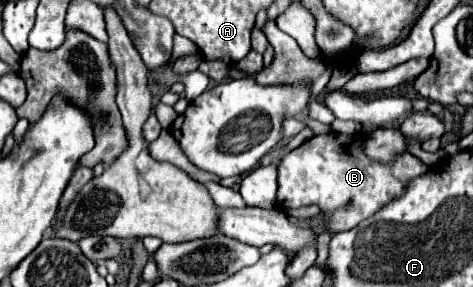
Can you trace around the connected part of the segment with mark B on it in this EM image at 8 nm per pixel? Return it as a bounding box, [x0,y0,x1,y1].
[276,135,428,231]

